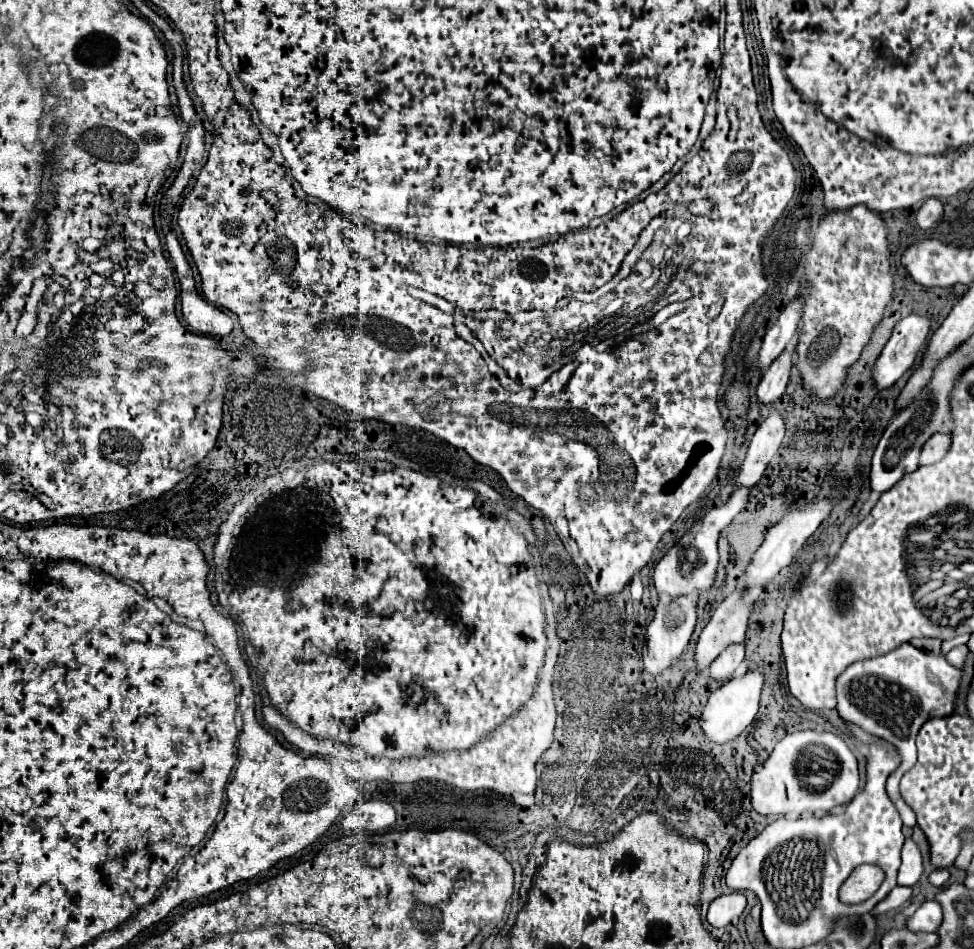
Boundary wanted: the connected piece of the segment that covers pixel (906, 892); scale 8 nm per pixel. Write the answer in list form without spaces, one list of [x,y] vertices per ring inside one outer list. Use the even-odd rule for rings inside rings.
[[[896,886],[878,906],[874,906],[872,914],[878,916],[878,914],[890,912],[890,910],[898,910],[898,908],[902,908],[910,898],[912,898],[912,888],[908,888],[908,886]]]

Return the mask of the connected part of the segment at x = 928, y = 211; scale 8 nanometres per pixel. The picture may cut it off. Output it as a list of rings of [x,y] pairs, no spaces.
[[[930,198],[918,210],[918,226],[924,228],[924,230],[926,228],[934,228],[942,220],[942,214],[944,214],[942,202],[936,200],[936,198]]]

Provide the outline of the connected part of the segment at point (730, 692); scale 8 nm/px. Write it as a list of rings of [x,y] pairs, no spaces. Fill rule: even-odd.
[[[750,670],[744,676],[732,678],[728,682],[724,682],[720,688],[716,688],[710,694],[708,704],[700,716],[700,728],[704,730],[704,736],[716,744],[726,744],[726,742],[734,740],[736,736],[740,736],[742,730],[754,720],[754,716],[760,708],[762,686],[764,686],[764,674],[760,670]]]

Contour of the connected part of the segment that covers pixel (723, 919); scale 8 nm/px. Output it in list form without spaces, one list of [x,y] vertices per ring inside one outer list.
[[[740,892],[716,898],[708,908],[708,922],[714,928],[734,924],[746,908],[746,896]]]

